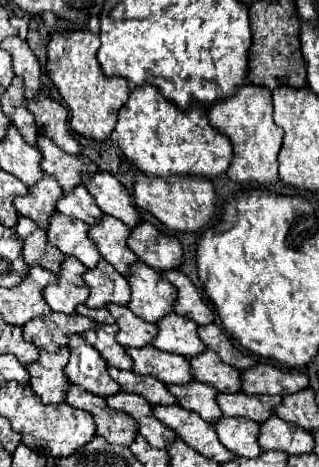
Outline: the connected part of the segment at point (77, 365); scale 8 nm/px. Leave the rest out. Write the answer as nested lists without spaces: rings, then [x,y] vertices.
[[[74,335],[68,341],[68,349],[70,349],[70,361],[64,367],[64,373],[72,385],[78,385],[84,391],[102,397],[120,391],[120,385],[114,383],[106,371],[106,361],[92,345],[88,345],[82,337]]]

